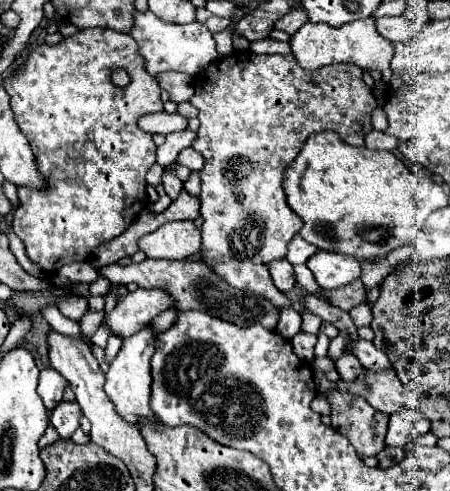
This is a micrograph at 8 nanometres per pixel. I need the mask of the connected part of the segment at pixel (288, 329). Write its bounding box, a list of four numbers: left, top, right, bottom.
[276,308,302,340]

